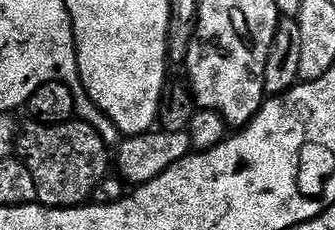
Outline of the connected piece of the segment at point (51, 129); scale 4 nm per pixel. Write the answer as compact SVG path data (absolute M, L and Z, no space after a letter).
M81 118L67 124L27 123L19 131L17 159L28 166L32 182L36 182L37 203L44 208L80 208L102 184L106 171L112 168L112 156L106 153L102 136Z

